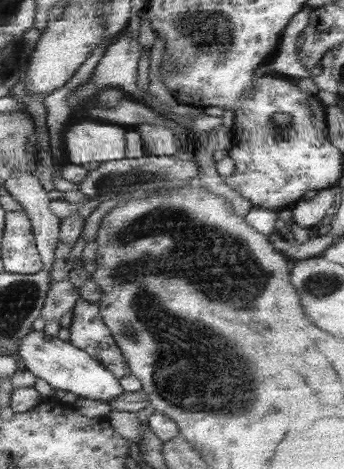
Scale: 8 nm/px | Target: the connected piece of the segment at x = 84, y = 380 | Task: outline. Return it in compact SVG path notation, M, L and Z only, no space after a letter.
M33 331L20 342L19 356L23 359L25 369L44 380L55 390L62 389L74 393L79 398L99 399L106 403L121 397L125 389L120 380L107 367L70 342L51 337L45 331Z

